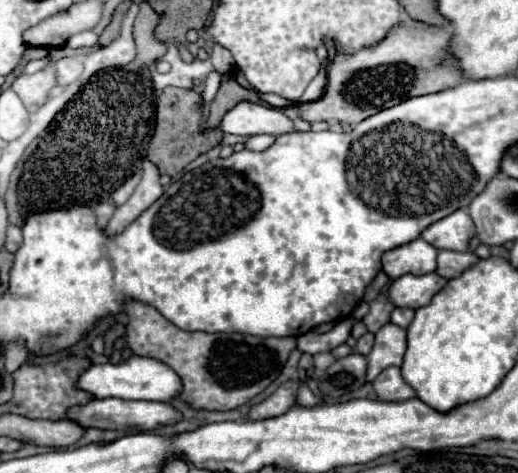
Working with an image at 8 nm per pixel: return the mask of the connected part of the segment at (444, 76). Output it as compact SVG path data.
M419 24L419 26L393 26L389 30L389 34L375 46L351 52L351 54L343 54L343 52L335 52L335 58L329 64L327 70L327 86L325 92L319 100L315 102L305 102L305 104L297 104L299 110L299 118L305 122L341 122L341 124L359 124L365 118L397 106L413 96L423 96L423 94L433 94L433 92L441 92L445 88L451 88L455 84L459 84L463 80L461 70L457 64L453 64L449 60L449 56L445 54L445 46L449 44L449 36L451 32L447 28L437 28L437 26L427 26L427 24Z

